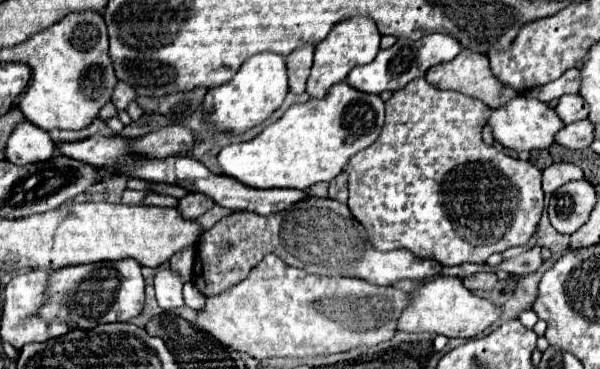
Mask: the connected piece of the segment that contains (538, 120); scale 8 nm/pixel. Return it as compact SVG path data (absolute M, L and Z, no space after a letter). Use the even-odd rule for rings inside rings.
M516 96L514 100L510 100L510 104L504 104L502 108L492 110L488 124L492 126L494 140L498 140L502 146L512 148L516 152L532 152L532 150L550 148L554 144L554 136L564 126L564 122L560 120L554 108L550 108L546 102L540 102L528 96Z

